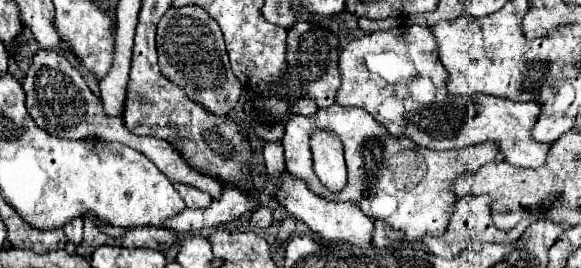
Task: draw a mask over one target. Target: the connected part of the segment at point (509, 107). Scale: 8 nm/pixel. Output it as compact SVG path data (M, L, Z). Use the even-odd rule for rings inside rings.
M400 25L354 39L340 51L338 71L342 83L336 91L336 103L366 109L392 137L406 135L426 149L460 149L492 141L514 167L536 169L546 161L546 149L550 145L530 137L530 129L540 113L538 103L514 103L492 95L450 95L444 83L446 69L438 61L436 41L428 27ZM396 69L400 69L400 75L394 73ZM384 103L386 109L390 103L390 119L384 113Z

